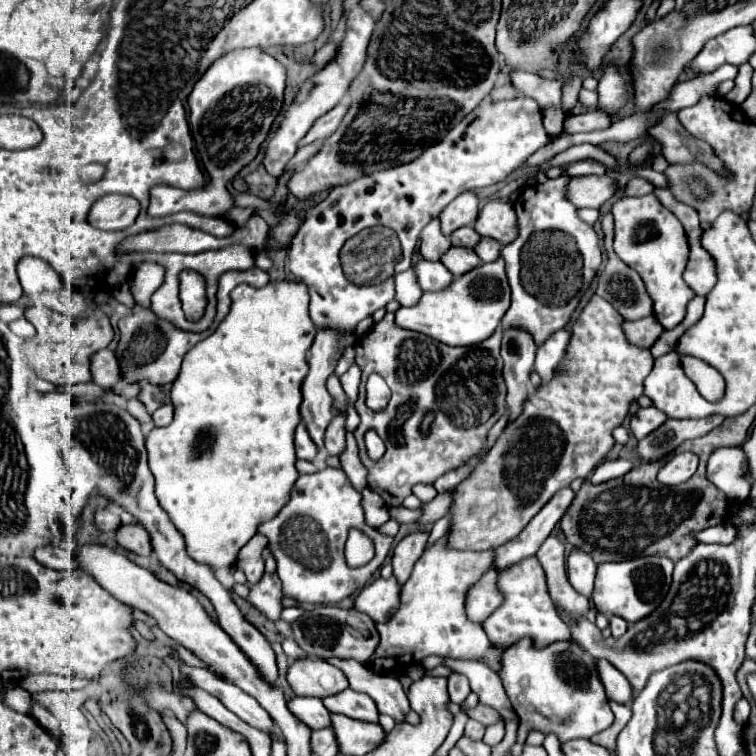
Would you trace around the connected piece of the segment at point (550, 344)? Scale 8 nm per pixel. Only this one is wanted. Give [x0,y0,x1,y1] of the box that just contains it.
[534,330,568,380]

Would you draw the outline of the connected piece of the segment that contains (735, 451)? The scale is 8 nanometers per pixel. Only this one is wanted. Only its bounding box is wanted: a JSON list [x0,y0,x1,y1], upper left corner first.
[706,448,752,500]

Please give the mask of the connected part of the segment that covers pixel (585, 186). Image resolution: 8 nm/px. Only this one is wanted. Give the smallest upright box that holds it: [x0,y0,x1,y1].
[566,174,616,208]

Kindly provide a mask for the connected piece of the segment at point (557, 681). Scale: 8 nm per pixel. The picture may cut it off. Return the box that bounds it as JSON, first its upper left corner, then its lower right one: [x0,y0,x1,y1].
[502,638,612,742]

